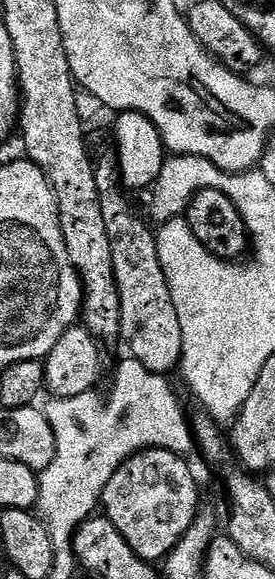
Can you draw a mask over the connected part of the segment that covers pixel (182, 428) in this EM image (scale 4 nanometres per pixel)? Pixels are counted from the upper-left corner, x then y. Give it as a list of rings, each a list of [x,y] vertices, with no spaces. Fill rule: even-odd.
[[[126,358],[114,376],[114,389],[107,394],[106,400],[97,396],[97,391],[87,391],[79,396],[66,399],[52,398],[44,404],[48,422],[55,432],[55,458],[52,464],[38,472],[38,502],[36,514],[53,539],[56,548],[61,547],[64,555],[71,557],[71,539],[81,523],[85,522],[99,509],[101,498],[109,480],[120,470],[126,460],[148,448],[166,448],[168,451],[186,454],[195,447],[195,438],[187,417],[182,417],[182,408],[170,389],[165,375],[149,372],[139,360]]]

